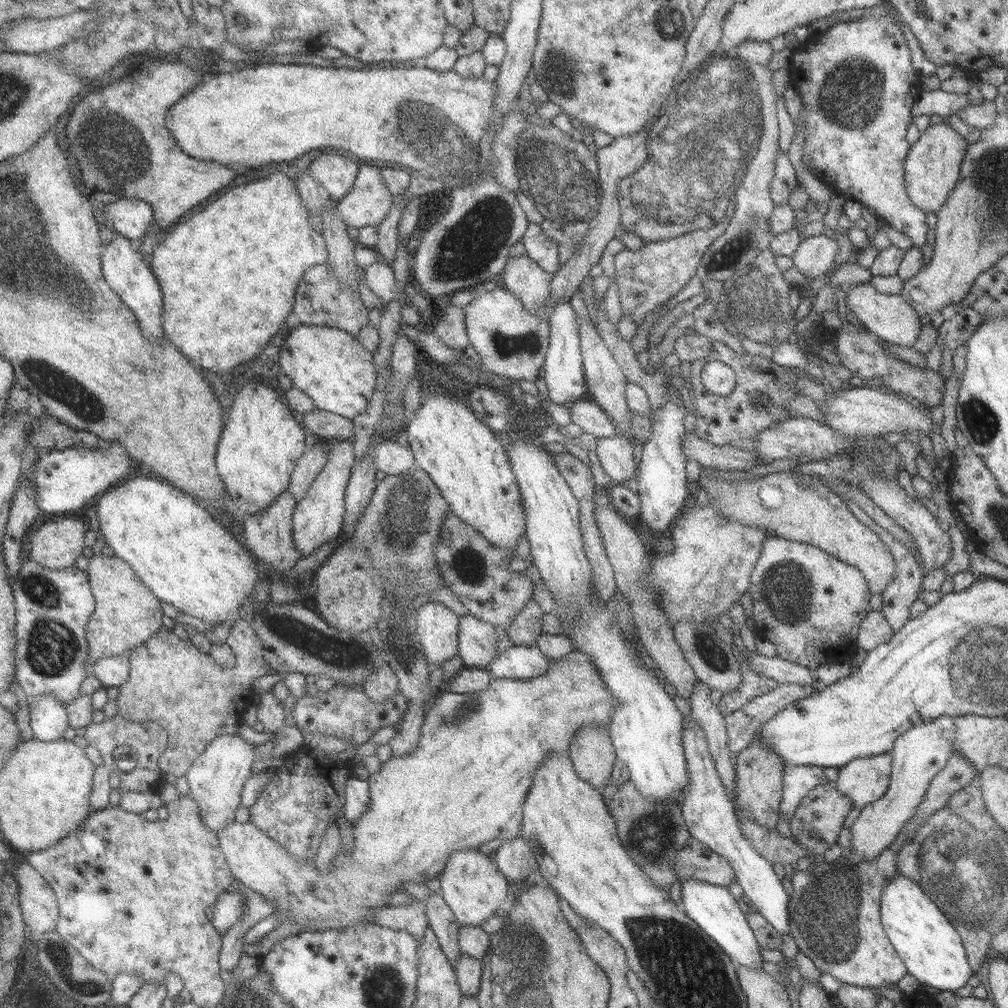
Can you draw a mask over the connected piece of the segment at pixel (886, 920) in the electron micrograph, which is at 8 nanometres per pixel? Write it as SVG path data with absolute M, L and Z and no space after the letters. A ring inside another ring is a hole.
M902 874L896 875L881 896L882 926L904 961L908 974L921 985L955 993L968 984L973 970L961 936L948 917L932 902L918 883Z

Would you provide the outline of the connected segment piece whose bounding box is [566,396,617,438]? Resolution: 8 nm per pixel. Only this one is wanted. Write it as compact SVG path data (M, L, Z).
M590 397L576 400L566 407L570 408L571 422L578 424L584 433L593 434L598 438L610 438L617 434L616 425L607 412Z

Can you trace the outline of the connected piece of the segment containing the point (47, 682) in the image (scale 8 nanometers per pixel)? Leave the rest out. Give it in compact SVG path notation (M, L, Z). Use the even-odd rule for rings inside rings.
M30 558L25 562L20 576L14 578L13 585L19 617L17 627L19 636L18 683L29 698L54 693L64 702L76 700L80 696L82 682L88 678L90 672L87 666L91 653L88 629L97 611L97 598L91 583L91 576L88 571L80 570L77 566L56 570Z

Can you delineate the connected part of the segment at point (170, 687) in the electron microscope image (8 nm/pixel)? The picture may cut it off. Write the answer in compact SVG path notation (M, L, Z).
M252 616L246 618L244 626L244 658L234 668L221 665L211 653L204 653L192 640L182 640L173 630L164 627L154 638L146 644L136 648L130 655L132 657L131 679L120 688L118 698L119 714L132 722L158 722L168 728L171 733L171 744L162 761L161 768L166 774L177 778L187 777L195 766L196 760L220 737L236 736L240 734L242 715L246 709L254 704L254 686L256 680L262 676L273 674L276 670L266 658L264 641L259 637Z

